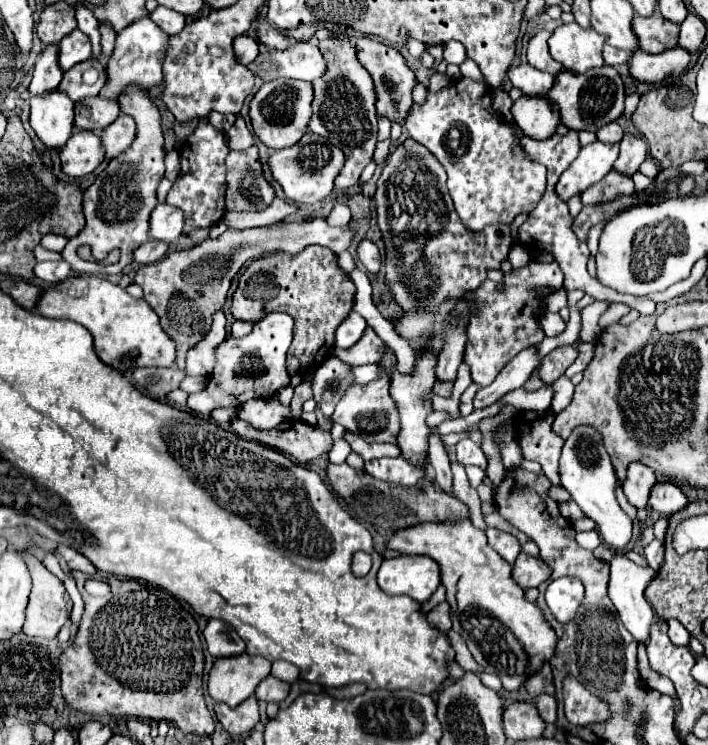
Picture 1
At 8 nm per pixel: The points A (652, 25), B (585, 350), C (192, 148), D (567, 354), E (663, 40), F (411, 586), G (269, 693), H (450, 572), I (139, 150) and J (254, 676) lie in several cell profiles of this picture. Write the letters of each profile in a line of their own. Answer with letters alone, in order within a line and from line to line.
A E
B
C
D
F
G
H
I
J

